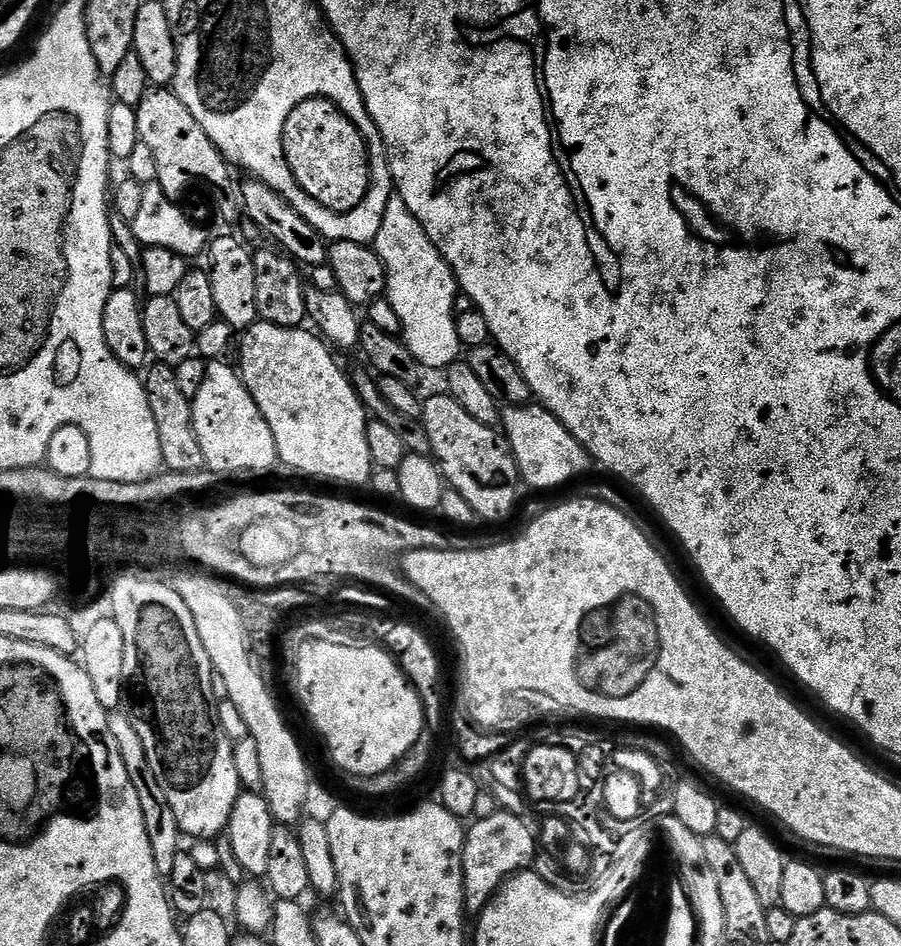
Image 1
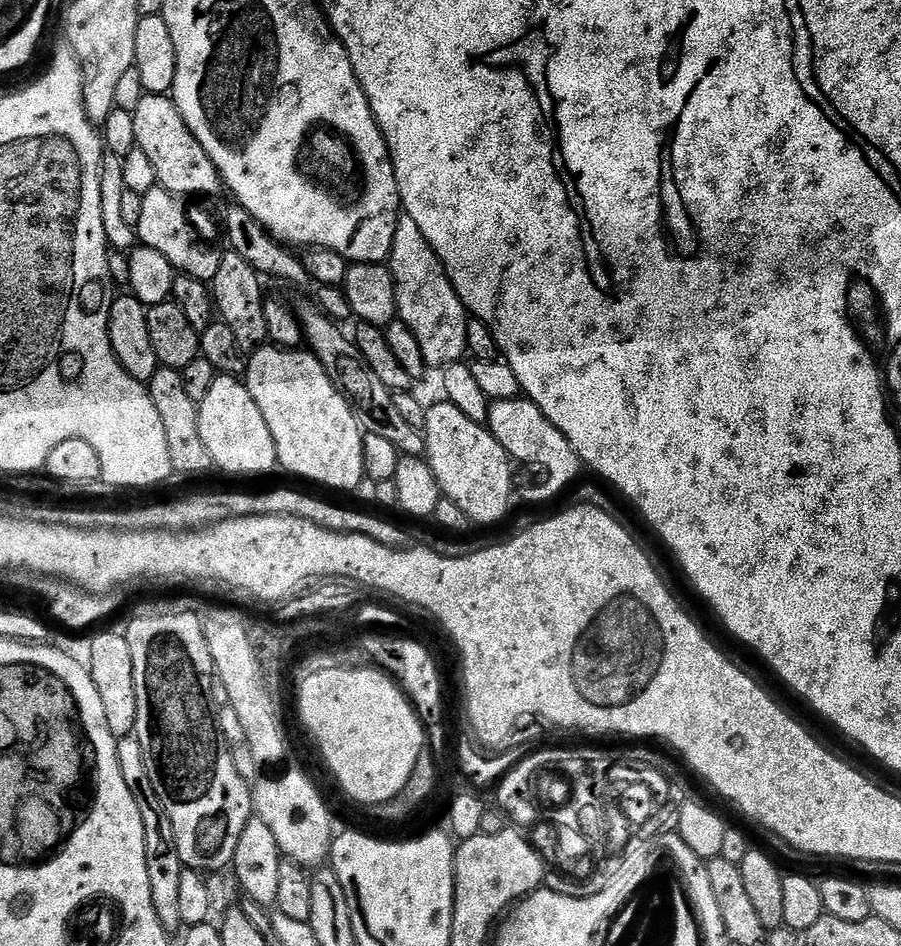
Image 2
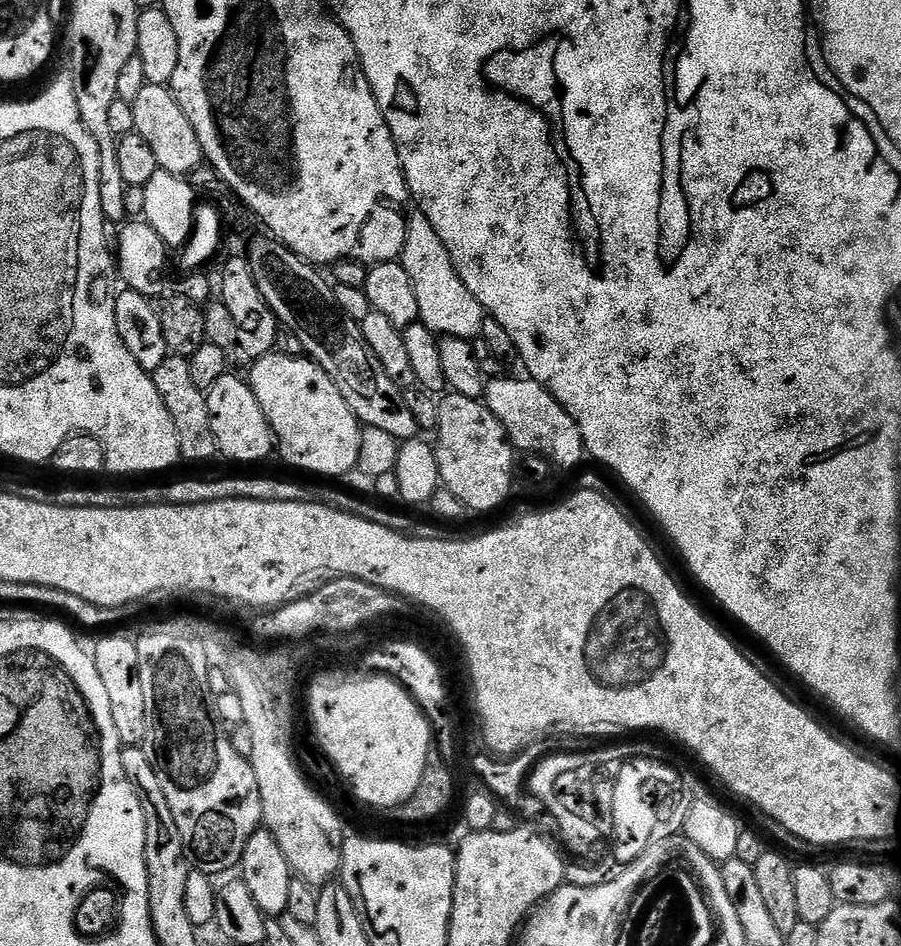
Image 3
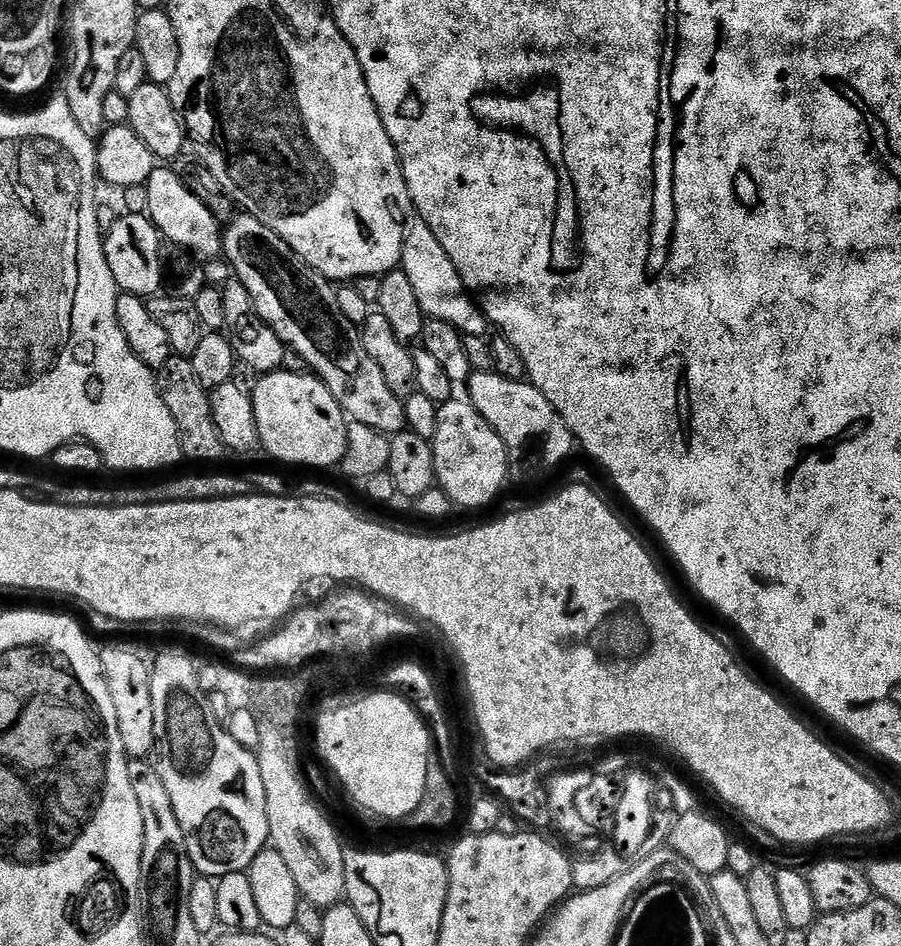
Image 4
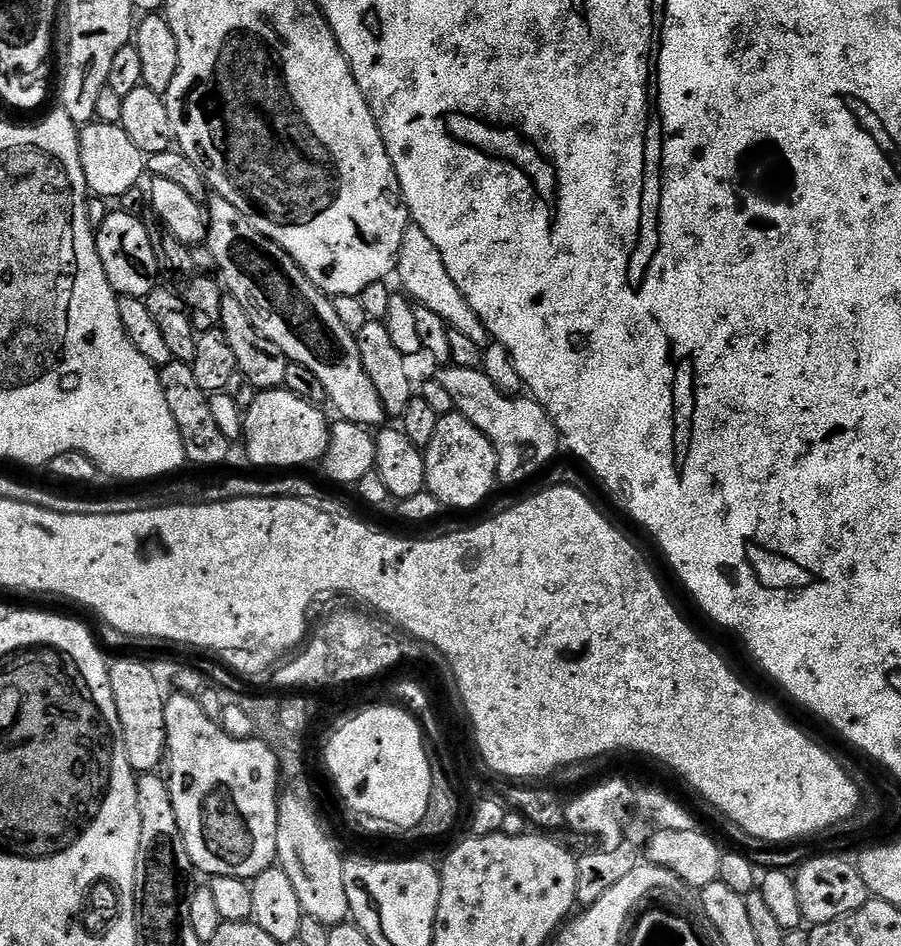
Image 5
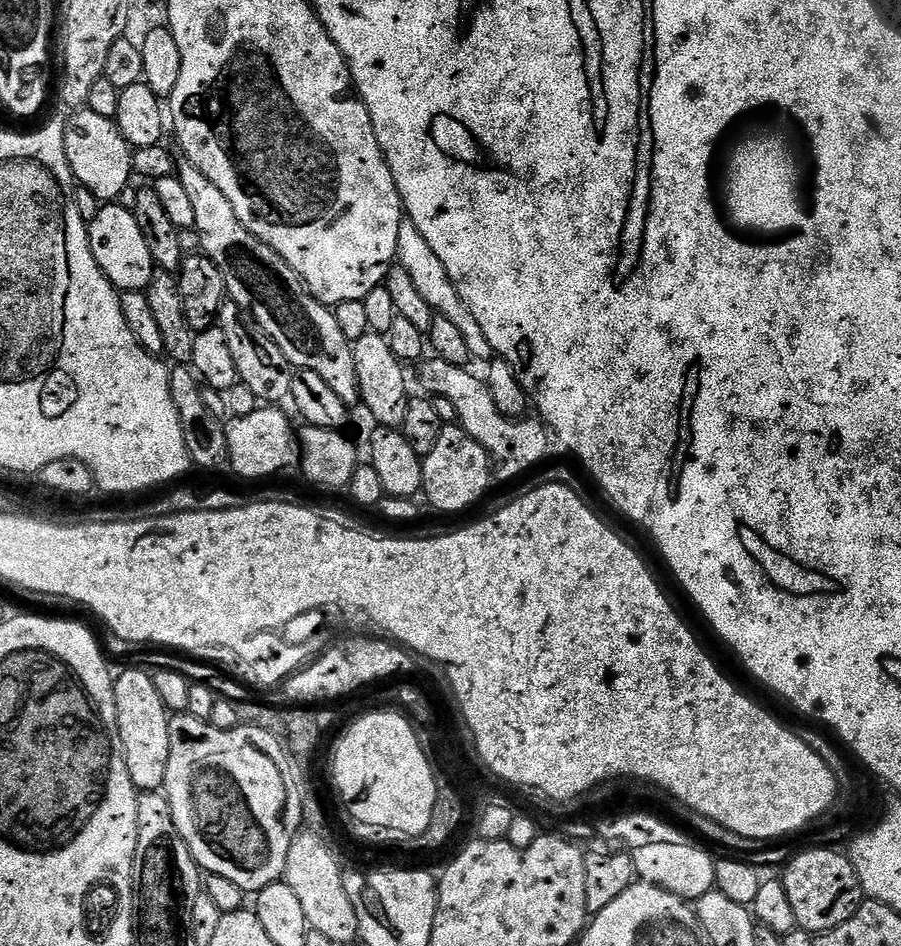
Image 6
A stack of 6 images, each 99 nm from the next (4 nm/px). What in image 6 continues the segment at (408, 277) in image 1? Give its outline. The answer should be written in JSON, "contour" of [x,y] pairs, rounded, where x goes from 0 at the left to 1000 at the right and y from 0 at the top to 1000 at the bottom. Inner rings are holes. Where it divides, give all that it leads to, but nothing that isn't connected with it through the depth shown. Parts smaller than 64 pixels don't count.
{"contour":[[[452,230],[445,235],[442,243],[440,274],[443,282],[448,283],[451,290],[455,290],[455,295],[459,297],[464,311],[468,311],[468,315],[473,315],[473,319],[477,319],[481,331],[494,334],[504,340],[505,345],[508,345],[514,360],[521,367],[523,379],[528,383],[529,381],[545,382],[548,373],[544,362],[539,362],[539,353],[535,353],[535,345],[531,345],[531,340],[526,340],[526,332],[522,332],[517,319],[513,319],[508,307],[499,298],[499,294],[495,290],[495,281],[491,281],[486,268],[482,268],[482,264],[477,264],[477,256],[473,256],[473,252],[468,252],[464,239],[459,239],[459,235]]]}

